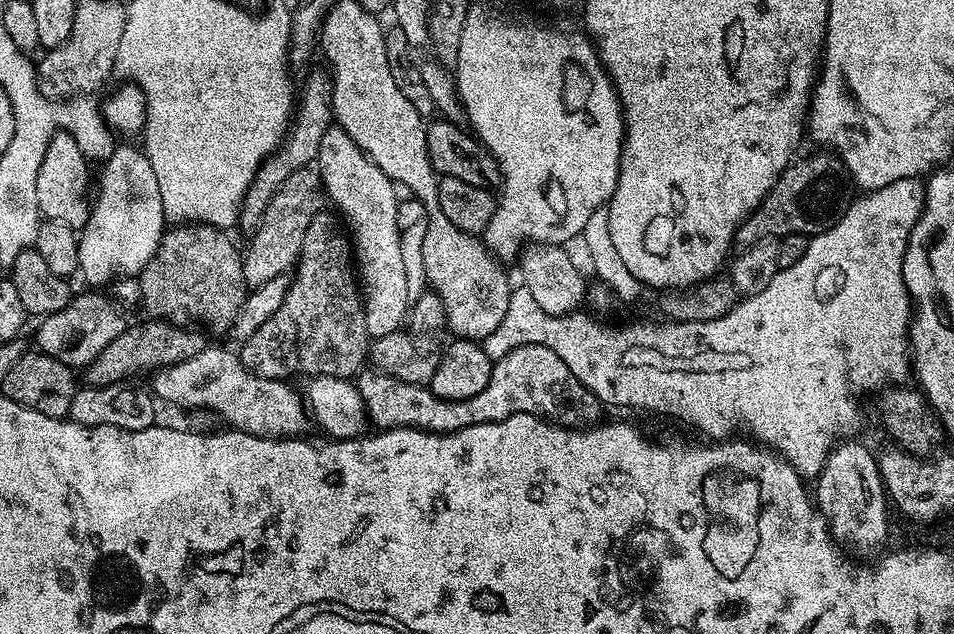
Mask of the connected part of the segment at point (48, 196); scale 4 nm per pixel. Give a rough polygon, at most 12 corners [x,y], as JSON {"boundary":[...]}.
{"boundary":[[56,132],[35,182],[37,211],[83,229],[88,168],[76,139]]}

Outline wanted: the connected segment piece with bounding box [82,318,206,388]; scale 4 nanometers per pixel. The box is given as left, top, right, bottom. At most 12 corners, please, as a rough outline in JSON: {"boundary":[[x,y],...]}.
{"boundary":[[144,318],[83,369],[94,388],[194,358],[203,331]]}

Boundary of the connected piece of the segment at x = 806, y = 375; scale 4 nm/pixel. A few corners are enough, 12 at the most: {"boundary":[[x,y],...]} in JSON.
{"boundary":[[919,179],[853,199],[713,320],[607,328],[513,287],[494,362],[815,478],[914,368]]}

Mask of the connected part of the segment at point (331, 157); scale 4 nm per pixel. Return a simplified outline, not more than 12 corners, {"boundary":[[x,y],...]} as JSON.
{"boundary":[[351,134],[322,138],[327,199],[354,237],[369,337],[410,305],[397,189]]}

